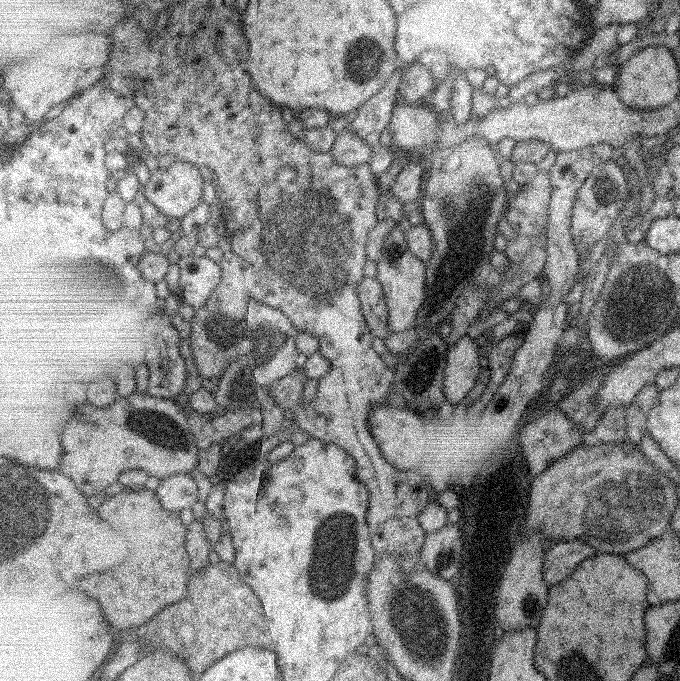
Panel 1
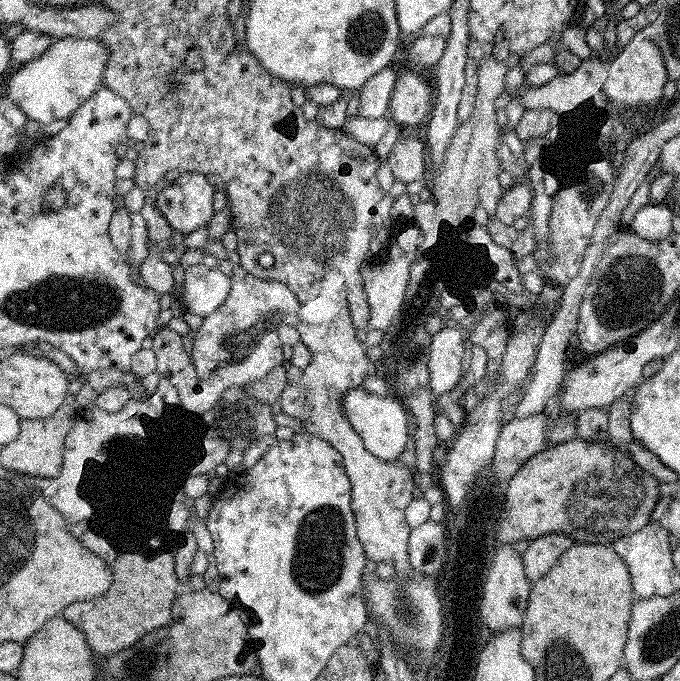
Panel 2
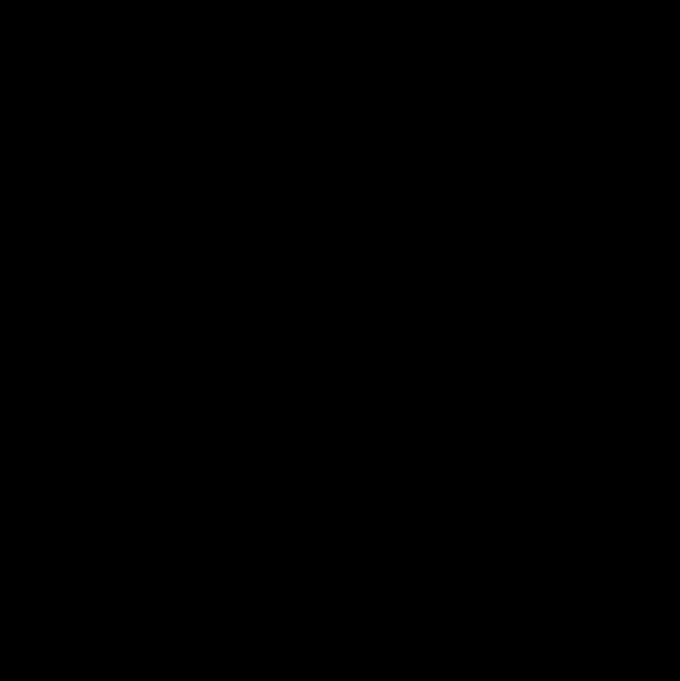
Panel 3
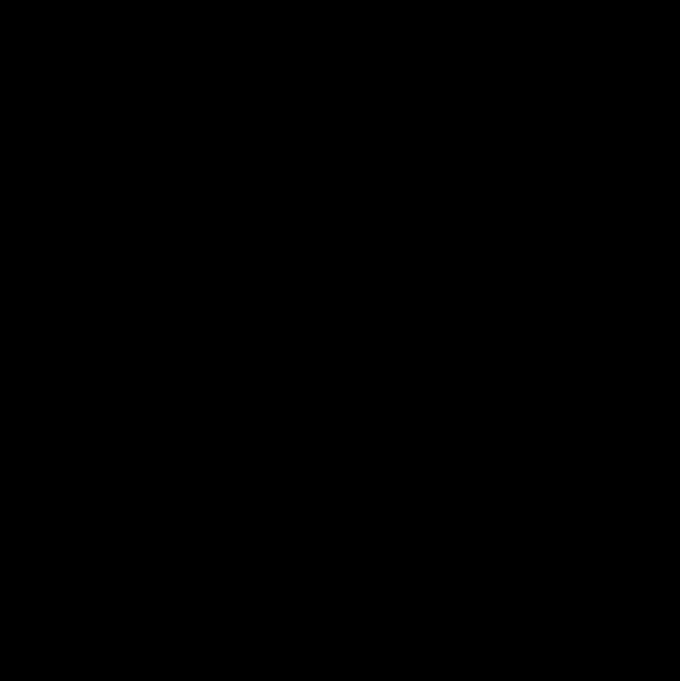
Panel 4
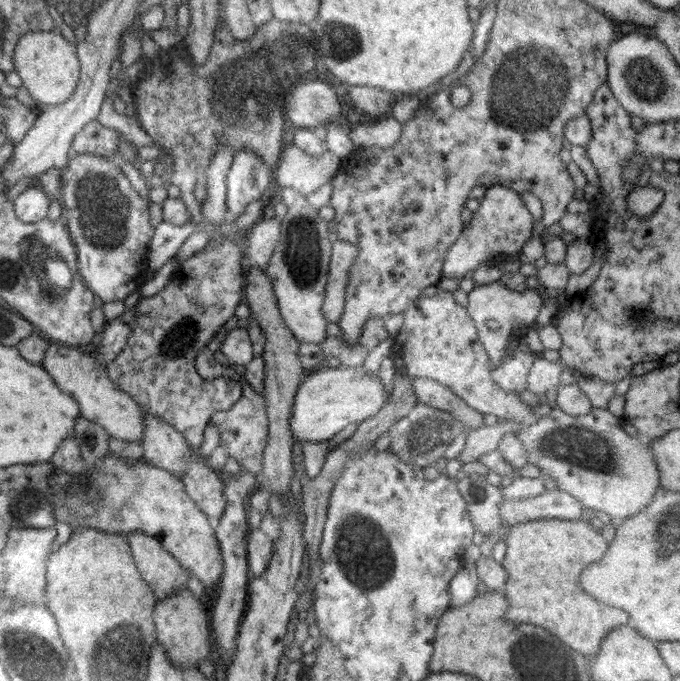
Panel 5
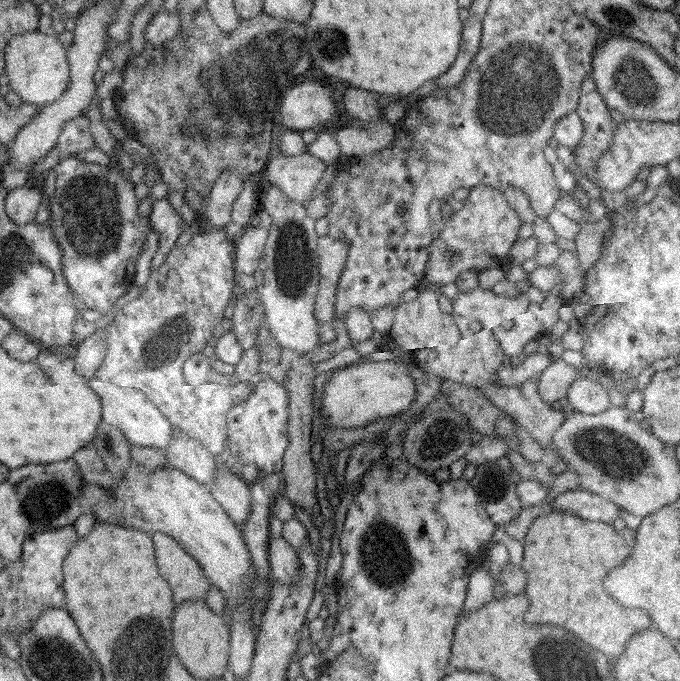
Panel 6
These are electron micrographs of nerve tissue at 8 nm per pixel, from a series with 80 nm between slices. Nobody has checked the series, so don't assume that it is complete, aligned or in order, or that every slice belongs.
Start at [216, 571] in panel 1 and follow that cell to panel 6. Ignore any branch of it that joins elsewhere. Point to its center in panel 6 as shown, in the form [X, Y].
[545, 667]

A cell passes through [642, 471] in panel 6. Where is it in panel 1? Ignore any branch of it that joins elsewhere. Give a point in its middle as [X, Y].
[140, 432]

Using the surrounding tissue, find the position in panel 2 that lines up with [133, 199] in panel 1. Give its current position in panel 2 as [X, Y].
[144, 208]

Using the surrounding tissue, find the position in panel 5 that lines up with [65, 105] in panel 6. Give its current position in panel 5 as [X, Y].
[81, 103]

